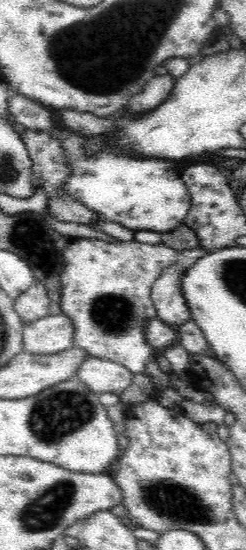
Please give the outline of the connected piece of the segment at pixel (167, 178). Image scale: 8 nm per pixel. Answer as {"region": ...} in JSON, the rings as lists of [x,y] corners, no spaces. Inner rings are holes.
{"region":[[[76,133],[68,136],[62,146],[70,162],[70,175],[62,187],[64,192],[93,209],[104,222],[116,222],[132,231],[147,229],[162,234],[186,220],[191,199],[181,178],[183,169],[176,160],[133,158],[108,151],[91,157],[85,149],[85,141]]]}

